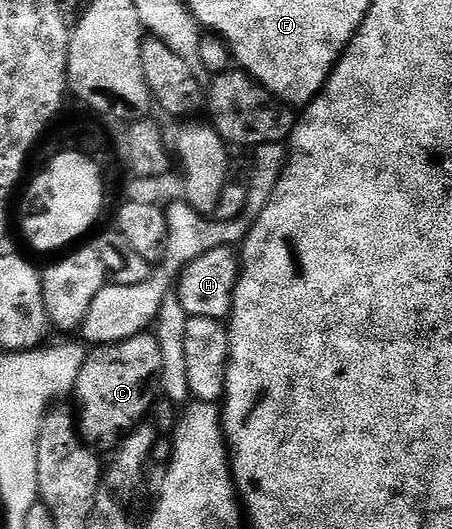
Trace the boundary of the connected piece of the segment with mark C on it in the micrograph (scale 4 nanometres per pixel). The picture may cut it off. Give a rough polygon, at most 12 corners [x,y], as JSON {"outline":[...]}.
{"outline":[[146,331],[86,356],[77,432],[113,445],[146,420],[161,372]]}

